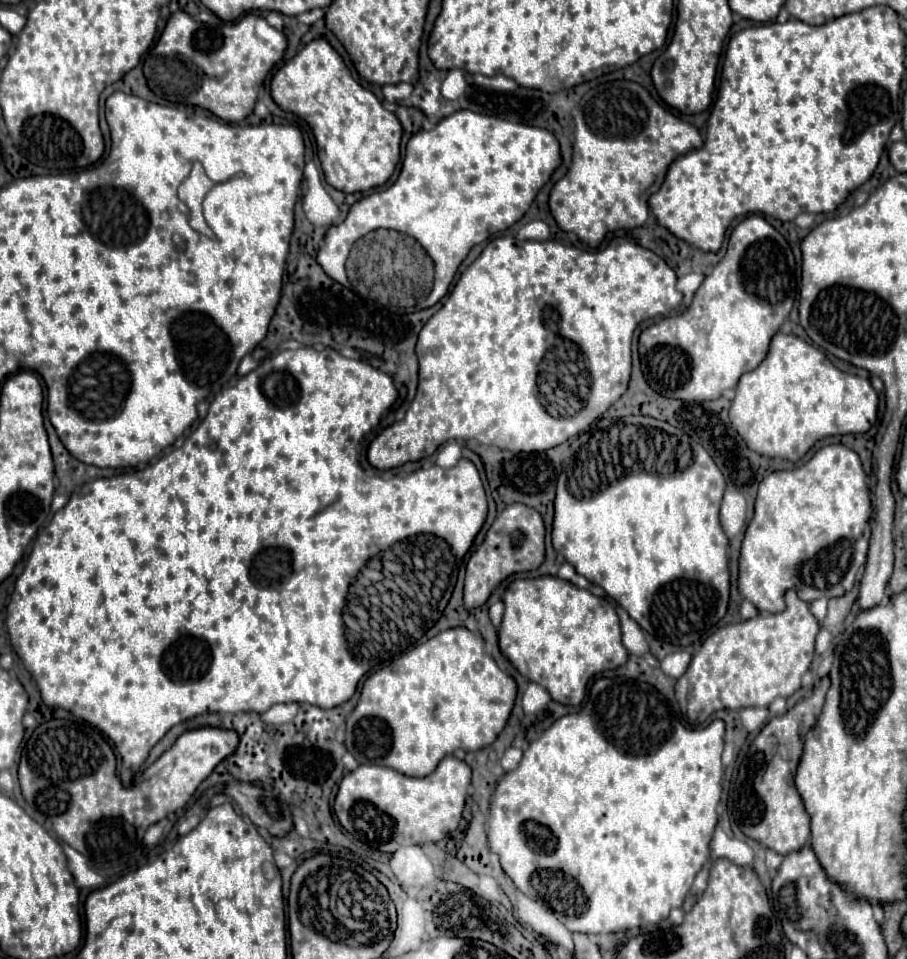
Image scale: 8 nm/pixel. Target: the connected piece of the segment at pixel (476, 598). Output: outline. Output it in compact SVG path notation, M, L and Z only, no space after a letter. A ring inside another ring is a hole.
M523 503L509 505L491 525L479 549L467 561L465 575L465 607L475 609L485 605L491 593L513 573L529 573L545 561L545 523L533 507ZM515 557L515 563L513 563Z

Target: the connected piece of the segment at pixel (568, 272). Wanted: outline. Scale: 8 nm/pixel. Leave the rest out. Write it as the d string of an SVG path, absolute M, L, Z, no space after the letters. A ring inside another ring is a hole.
M502 235L493 239L483 249L483 253L461 275L461 279L457 281L457 285L451 291L445 305L421 329L419 341L417 341L421 387L417 389L417 395L415 395L405 419L385 428L373 439L373 443L369 445L369 453L367 453L369 463L377 469L401 467L407 461L419 461L423 457L433 455L435 449L441 445L441 441L447 441L447 439L457 439L457 441L475 439L483 445L495 445L495 447L501 447L501 449L507 449L513 453L547 451L551 447L565 443L569 437L581 433L587 425L597 421L627 391L627 385L631 379L631 337L633 337L633 331L637 329L637 325L641 321L645 321L649 317L665 315L667 311L679 309L683 295L675 289L675 283L677 283L675 271L661 257L657 257L653 251L649 251L641 245L635 245L627 239L613 239L605 249L601 249L597 253L581 251L575 247L565 247L557 241L523 241L521 243L511 235ZM541 269L545 269L547 275L539 277L537 273ZM541 283L543 283L541 291L545 291L545 295L541 295L537 299L535 289Z

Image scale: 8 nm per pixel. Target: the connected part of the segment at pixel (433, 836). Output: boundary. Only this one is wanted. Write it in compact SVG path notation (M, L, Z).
M447 755L427 777L407 777L383 765L359 765L339 783L335 815L339 823L369 847L395 853L403 845L437 843L459 827L471 785L471 769L465 761Z

